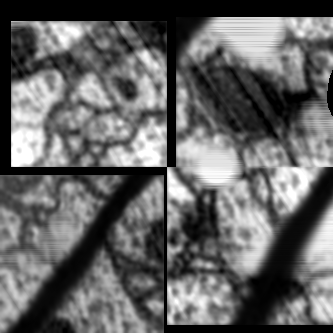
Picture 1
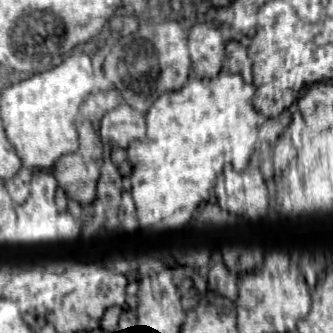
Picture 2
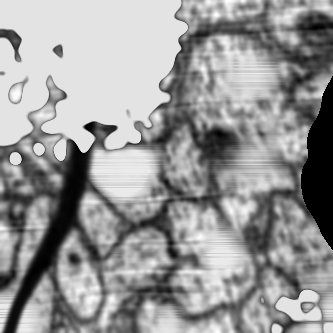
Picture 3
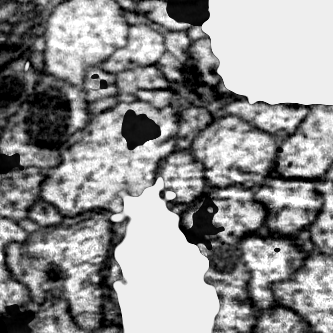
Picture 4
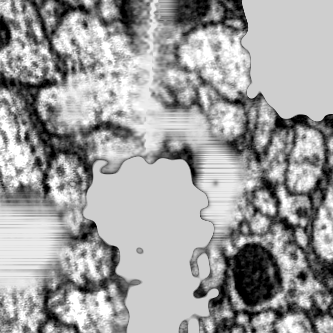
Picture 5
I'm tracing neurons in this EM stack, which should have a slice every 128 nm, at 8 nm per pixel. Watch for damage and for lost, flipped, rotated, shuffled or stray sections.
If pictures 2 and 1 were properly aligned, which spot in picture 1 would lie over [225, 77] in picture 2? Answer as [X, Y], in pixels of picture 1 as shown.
[26, 239]

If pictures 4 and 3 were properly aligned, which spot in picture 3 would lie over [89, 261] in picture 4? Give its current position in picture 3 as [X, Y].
[196, 12]

